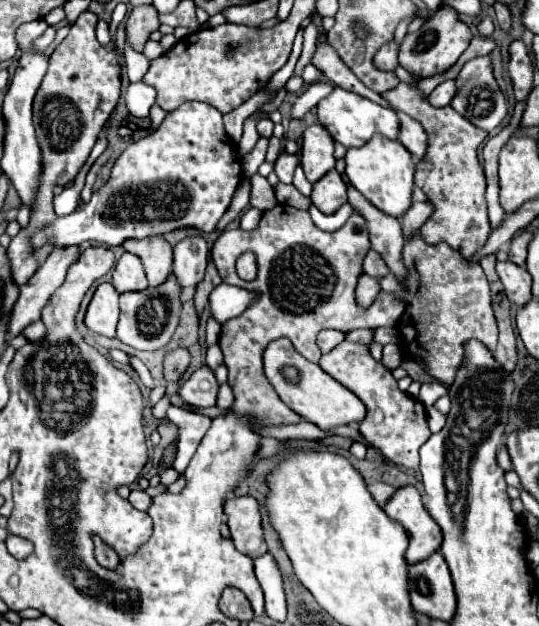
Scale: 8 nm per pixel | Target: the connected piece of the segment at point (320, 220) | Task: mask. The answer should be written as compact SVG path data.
M309 205L309 215L311 219L319 225L319 229L325 229L325 231L335 231L339 229L349 217L351 217L353 209L339 209L335 211L333 215L323 215L315 205Z

